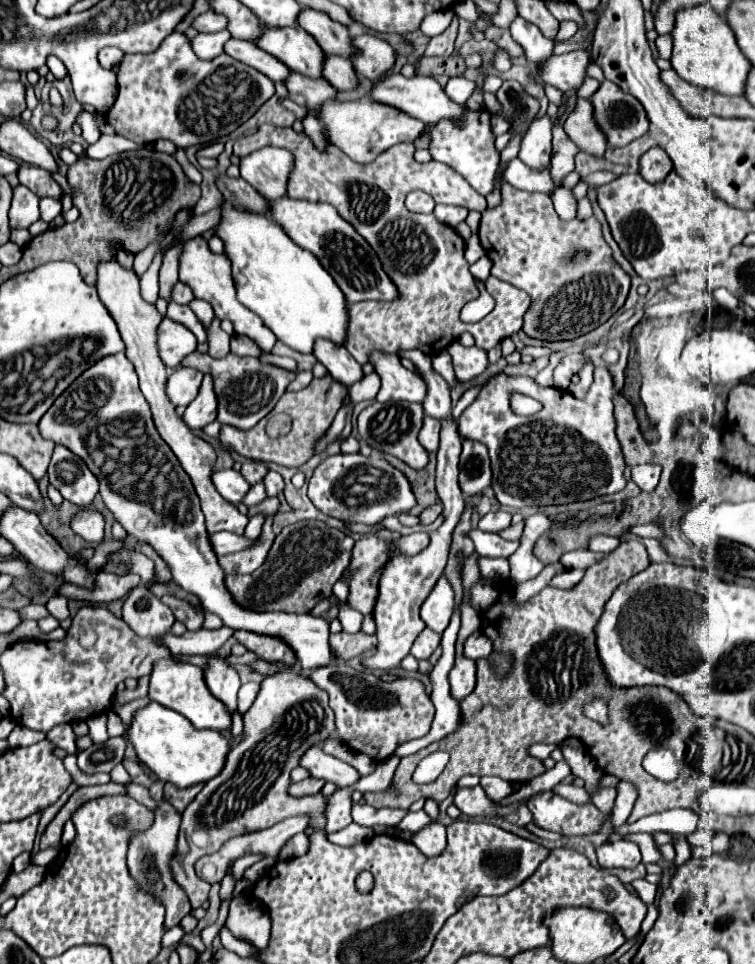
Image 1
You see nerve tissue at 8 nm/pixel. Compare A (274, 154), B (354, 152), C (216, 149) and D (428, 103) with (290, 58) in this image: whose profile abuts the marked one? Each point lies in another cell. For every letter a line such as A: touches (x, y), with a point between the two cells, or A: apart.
A: apart
B: apart
C: apart
D: apart

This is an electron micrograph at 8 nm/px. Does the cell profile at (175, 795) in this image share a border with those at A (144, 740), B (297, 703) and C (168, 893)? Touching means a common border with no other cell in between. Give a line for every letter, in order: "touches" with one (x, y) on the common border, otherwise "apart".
A: touches (184, 787)
B: touches (193, 798)
C: touches (173, 807)

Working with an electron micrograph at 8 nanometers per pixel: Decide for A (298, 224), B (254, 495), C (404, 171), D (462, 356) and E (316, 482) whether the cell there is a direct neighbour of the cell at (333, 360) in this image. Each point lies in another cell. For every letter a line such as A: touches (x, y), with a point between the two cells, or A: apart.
A: apart
B: apart
C: touches (351, 355)
D: apart
E: apart

